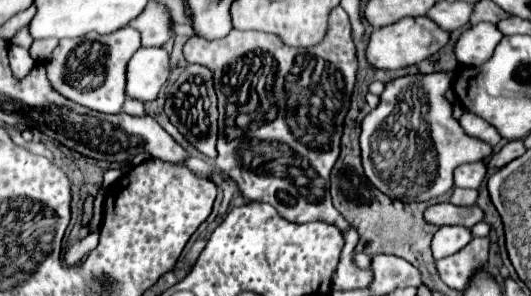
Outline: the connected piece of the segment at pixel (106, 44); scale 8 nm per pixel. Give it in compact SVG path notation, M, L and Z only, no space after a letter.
M122 28L112 34L88 34L80 38L60 40L58 48L46 60L48 80L68 100L106 114L122 112L126 100L126 64L140 48L140 32Z

